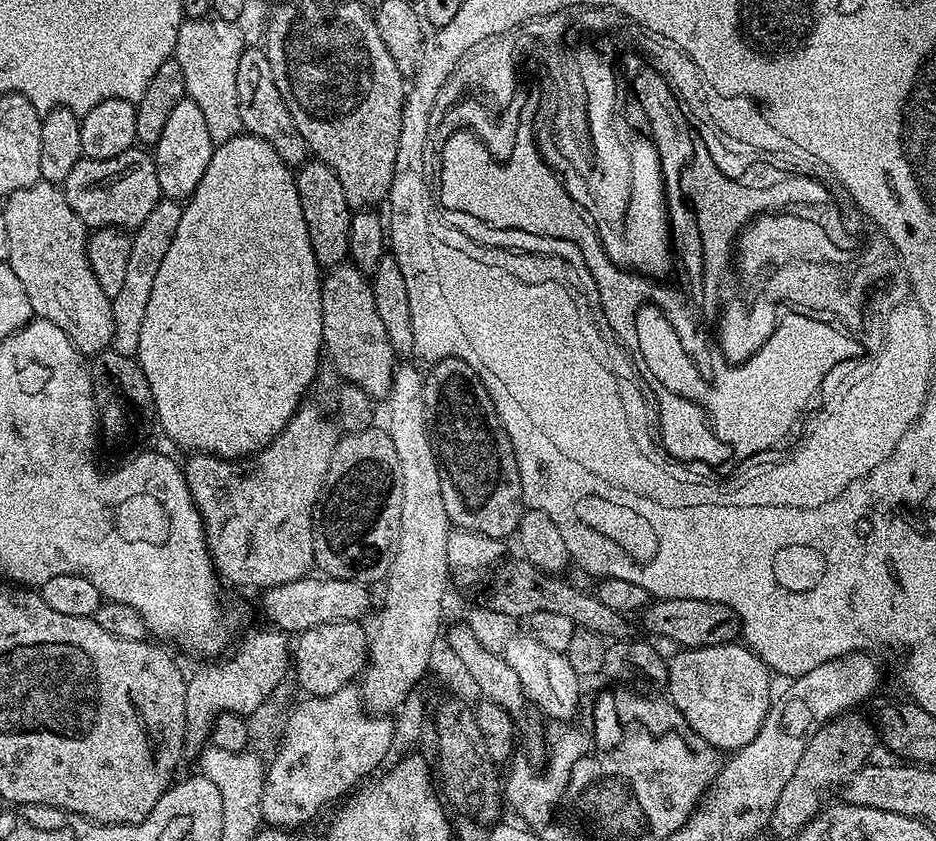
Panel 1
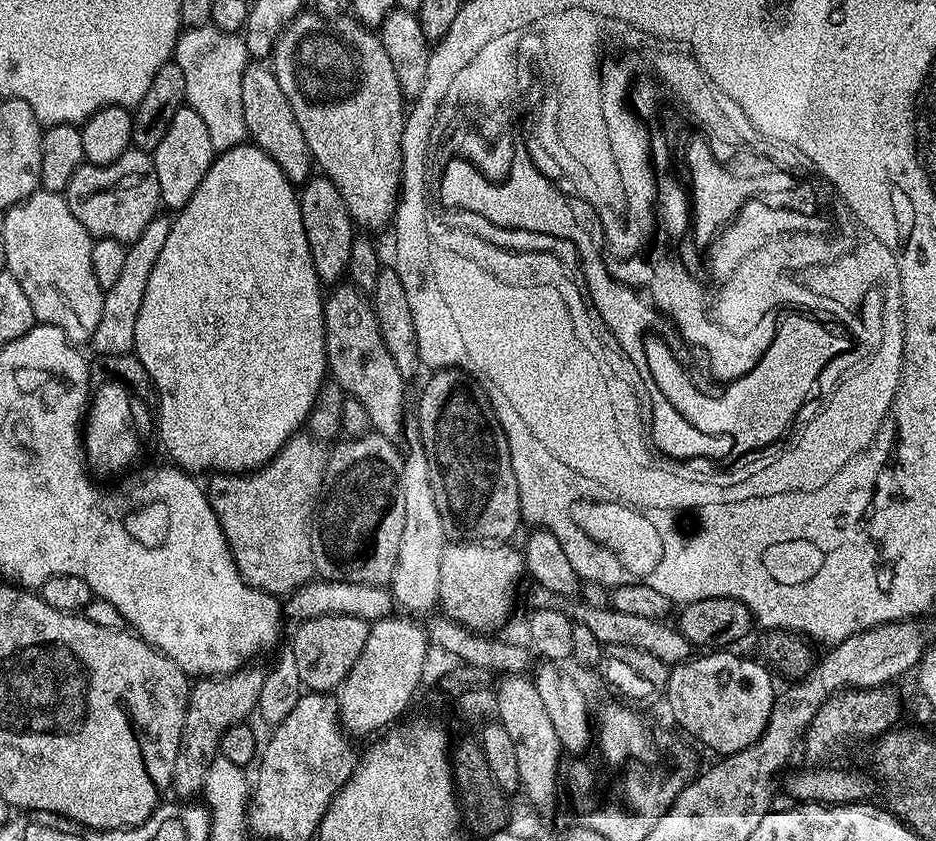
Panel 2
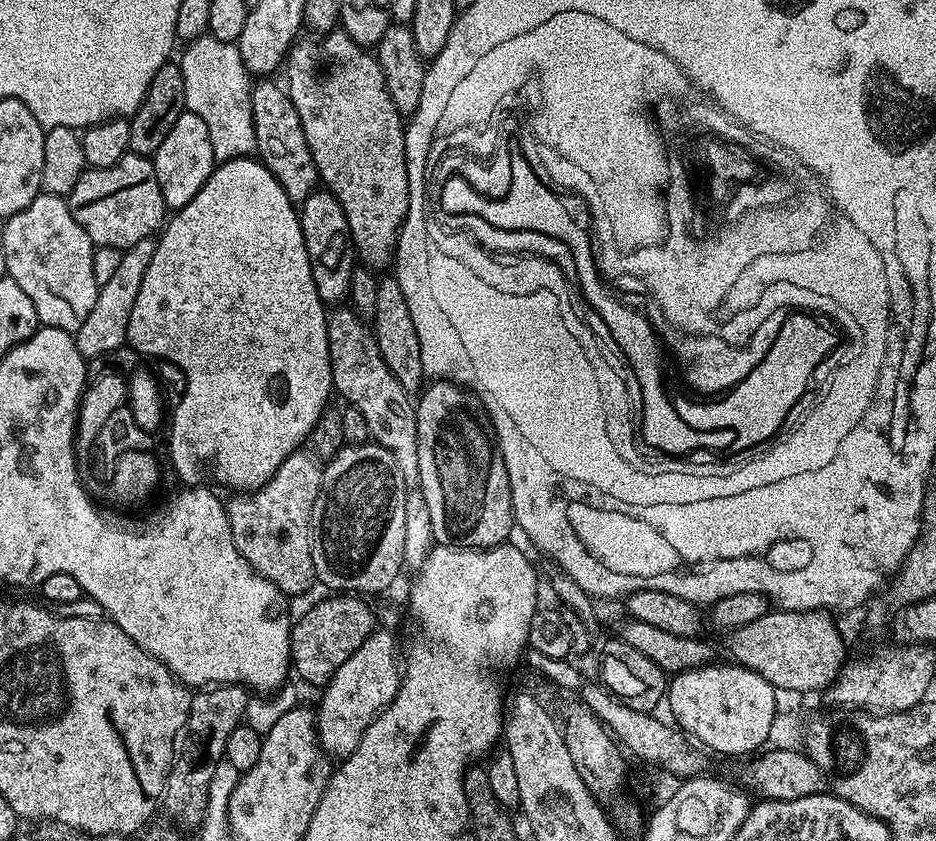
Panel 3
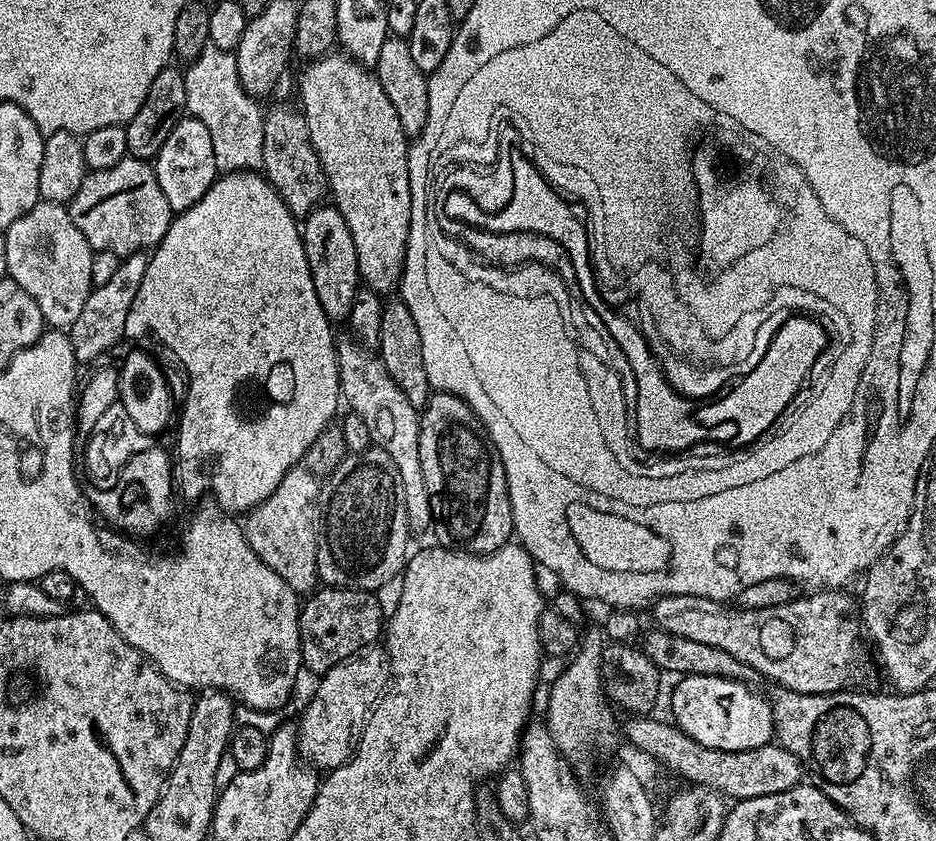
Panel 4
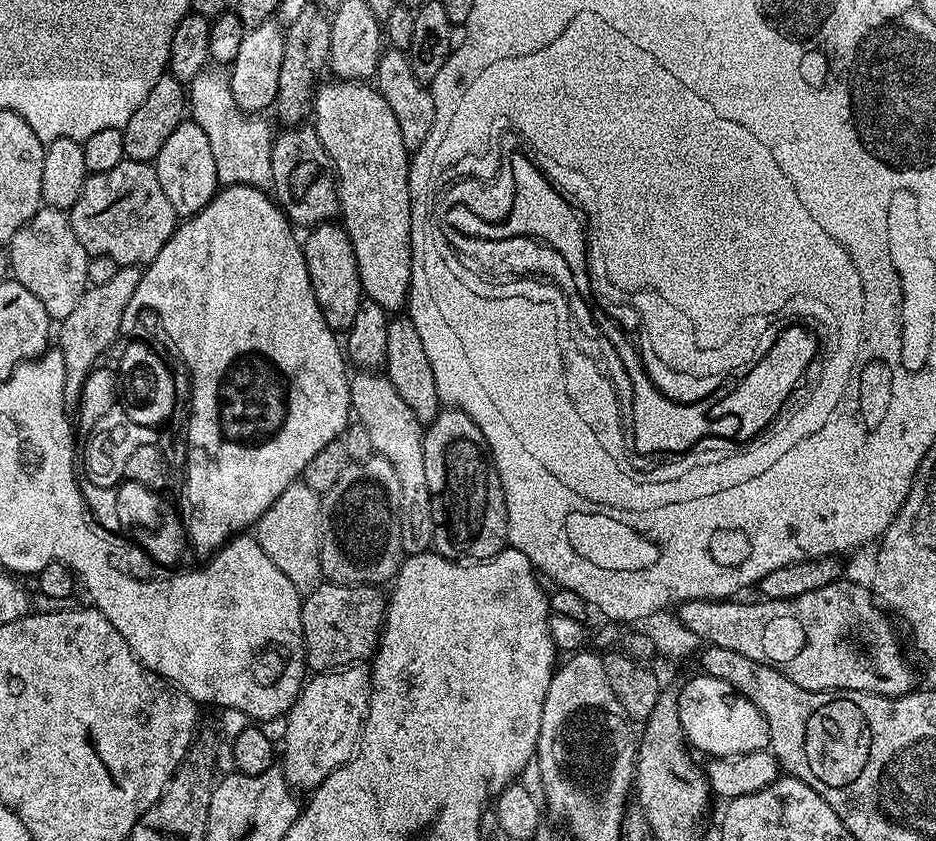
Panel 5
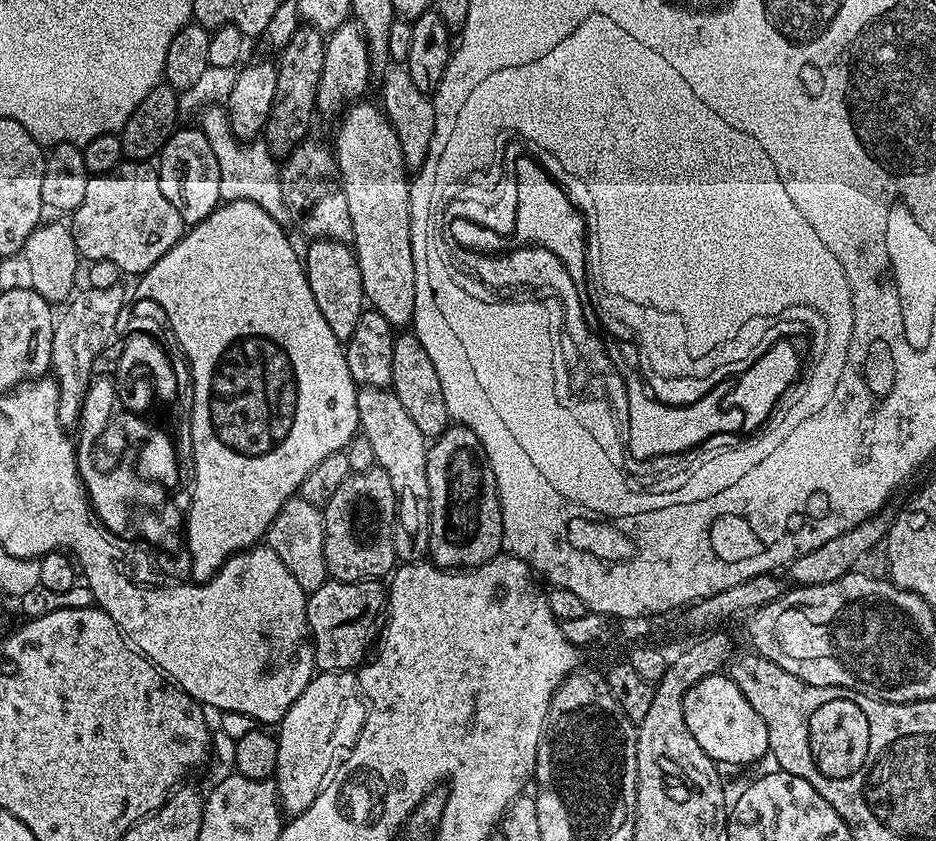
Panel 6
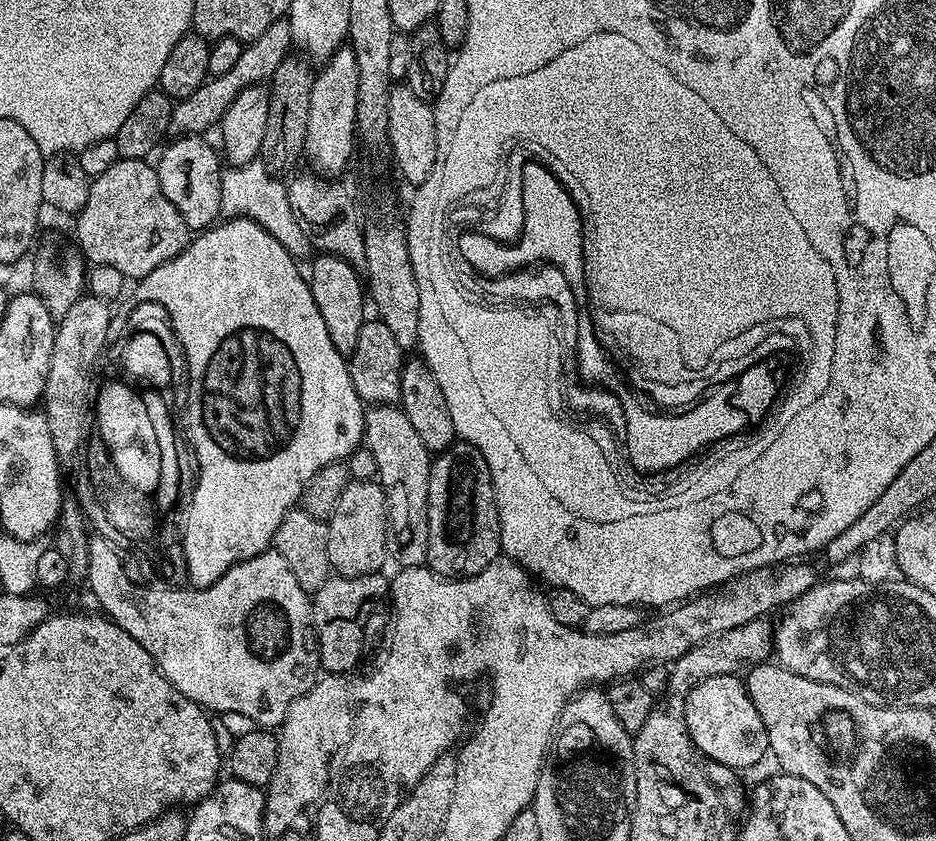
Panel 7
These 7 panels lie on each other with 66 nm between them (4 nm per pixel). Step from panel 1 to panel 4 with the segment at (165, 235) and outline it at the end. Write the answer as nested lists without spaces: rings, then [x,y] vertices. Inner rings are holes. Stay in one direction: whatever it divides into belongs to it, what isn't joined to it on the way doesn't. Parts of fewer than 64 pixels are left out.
[[[136,252],[132,256],[121,259],[118,270],[110,277],[110,282],[93,287],[86,298],[86,306],[82,306],[82,314],[72,324],[70,335],[77,361],[96,360],[103,357],[110,346],[121,343],[129,331],[128,315],[130,306],[136,304],[138,286],[142,286],[142,277],[146,275],[148,256],[144,252]]]

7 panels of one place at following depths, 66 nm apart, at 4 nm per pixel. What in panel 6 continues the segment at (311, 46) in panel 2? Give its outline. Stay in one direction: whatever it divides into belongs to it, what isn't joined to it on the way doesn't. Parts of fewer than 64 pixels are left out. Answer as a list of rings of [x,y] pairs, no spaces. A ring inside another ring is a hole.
[[[356,102],[351,105],[339,117],[340,125],[336,128],[336,144],[334,143],[334,155],[336,165],[340,167],[340,181],[346,190],[346,206],[350,206],[350,222],[352,223],[352,239],[351,247],[356,254],[356,265],[358,270],[362,270],[362,290],[364,291],[364,299],[378,313],[382,314],[382,318],[386,318],[386,322],[390,322],[390,326],[394,330],[404,330],[409,327],[414,318],[414,254],[412,253],[412,215],[410,214],[410,172],[404,166],[402,158],[402,146],[398,146],[398,134],[394,134],[394,126],[388,121],[387,114],[384,113],[383,107],[379,103],[360,104],[364,102]]]

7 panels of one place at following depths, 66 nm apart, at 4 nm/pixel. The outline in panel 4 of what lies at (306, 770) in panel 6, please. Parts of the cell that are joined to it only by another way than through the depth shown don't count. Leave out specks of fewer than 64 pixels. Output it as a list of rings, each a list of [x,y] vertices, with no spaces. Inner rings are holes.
[[[369,647],[351,660],[338,662],[338,666],[319,677],[320,685],[313,690],[296,728],[296,743],[301,757],[313,769],[331,770],[352,759],[368,717],[390,684],[389,661],[378,649]]]

